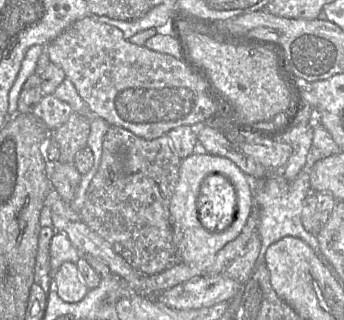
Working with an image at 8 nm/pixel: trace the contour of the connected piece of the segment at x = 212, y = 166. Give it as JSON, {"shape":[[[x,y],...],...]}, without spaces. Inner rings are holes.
{"shape":[[[193,153],[181,160],[178,182],[170,201],[169,211],[173,230],[177,262],[197,262],[213,259],[227,243],[236,239],[250,216],[253,208],[252,183],[248,176],[231,160],[211,154]],[[210,174],[221,174],[233,184],[237,194],[237,214],[230,227],[221,232],[210,232],[199,220],[197,198],[203,179]]]}

